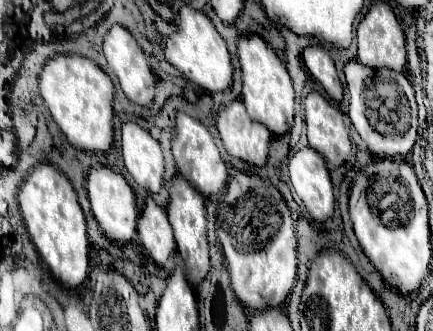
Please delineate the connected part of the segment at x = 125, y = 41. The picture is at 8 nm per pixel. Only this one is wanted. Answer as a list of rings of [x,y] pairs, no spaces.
[[[112,25],[102,45],[106,61],[118,77],[126,97],[138,105],[150,105],[154,99],[156,75],[138,41],[122,25]]]

